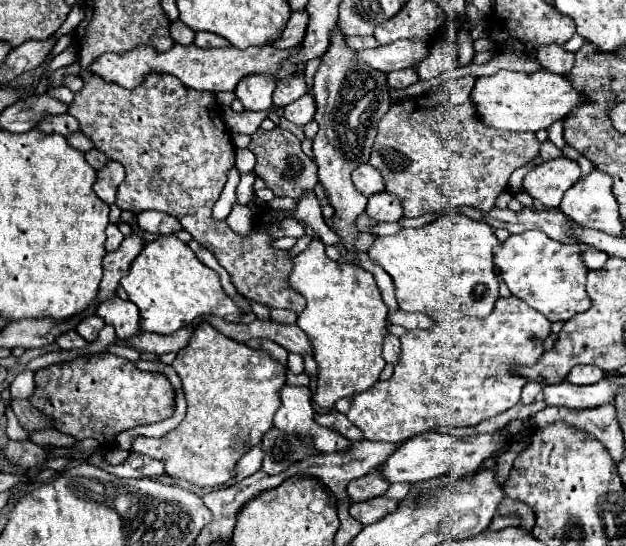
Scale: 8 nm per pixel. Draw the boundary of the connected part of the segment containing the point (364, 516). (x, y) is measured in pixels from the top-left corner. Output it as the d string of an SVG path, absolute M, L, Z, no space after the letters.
M377 496L371 500L363 500L363 502L353 502L349 506L349 514L359 520L361 524L373 524L381 518L385 518L387 514L391 514L395 508L399 506L399 500L387 498L387 496Z

